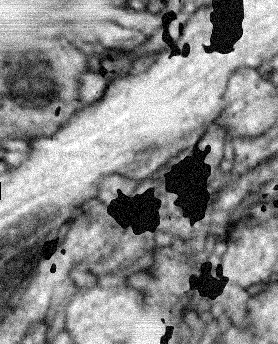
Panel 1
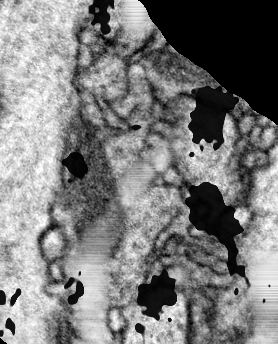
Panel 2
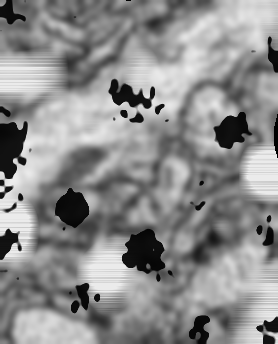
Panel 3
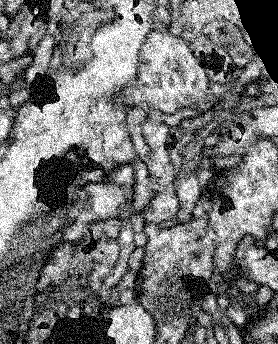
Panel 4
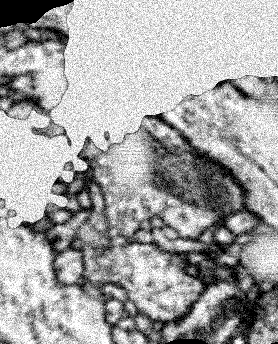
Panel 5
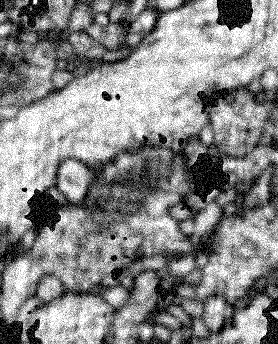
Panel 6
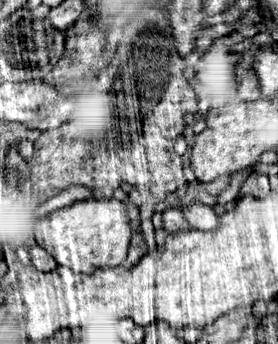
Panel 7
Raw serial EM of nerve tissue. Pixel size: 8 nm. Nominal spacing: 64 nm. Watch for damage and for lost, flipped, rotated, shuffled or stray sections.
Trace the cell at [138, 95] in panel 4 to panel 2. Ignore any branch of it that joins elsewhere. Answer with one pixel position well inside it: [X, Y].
[105, 77]

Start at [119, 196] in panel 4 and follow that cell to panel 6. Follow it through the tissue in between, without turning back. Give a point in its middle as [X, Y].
[74, 178]

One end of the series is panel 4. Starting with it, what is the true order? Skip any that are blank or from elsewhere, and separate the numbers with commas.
4, 3, 1, 6, 2, 5, 7

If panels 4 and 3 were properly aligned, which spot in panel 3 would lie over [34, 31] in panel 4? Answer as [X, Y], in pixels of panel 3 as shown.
[98, 33]

